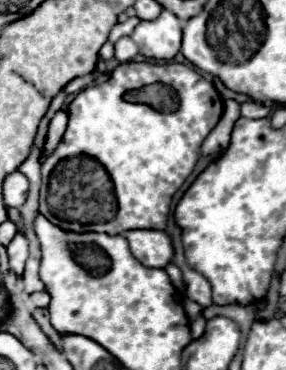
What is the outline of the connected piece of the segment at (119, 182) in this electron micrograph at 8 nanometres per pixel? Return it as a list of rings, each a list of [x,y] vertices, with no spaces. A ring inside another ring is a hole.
[[[136,61],[118,65],[104,83],[86,87],[68,105],[68,129],[58,147],[41,165],[43,186],[40,190],[39,212],[61,229],[77,233],[96,231],[118,235],[128,229],[166,229],[170,199],[194,171],[194,165],[200,157],[200,145],[220,121],[222,111],[224,101],[220,93],[192,67],[186,67],[182,63],[166,63],[164,67],[158,67]],[[150,83],[180,87],[178,113],[160,113],[150,105],[124,101],[126,91],[141,89]],[[82,153],[98,159],[114,181],[118,213],[112,221],[84,225],[77,221],[61,220],[50,212],[46,202],[50,171],[54,169],[58,159]]]

